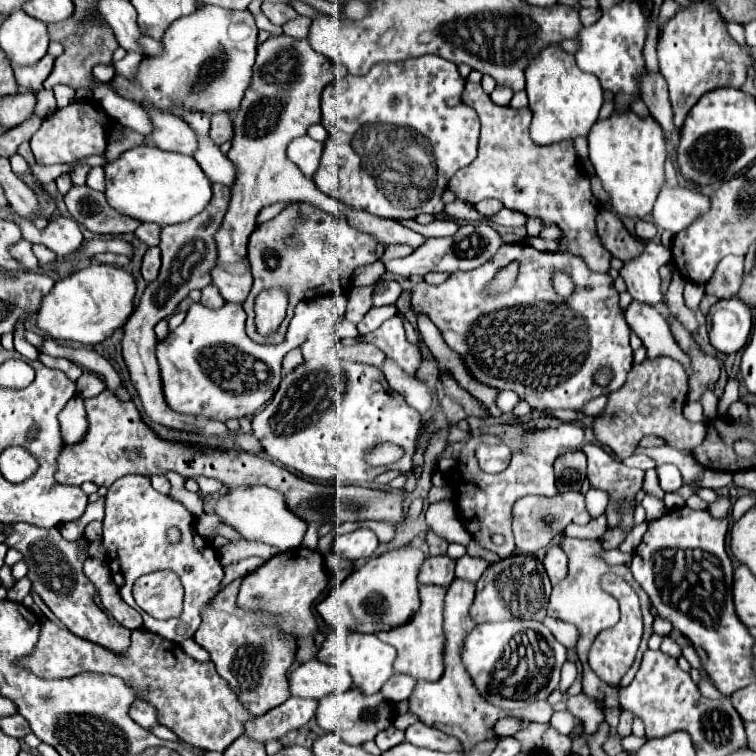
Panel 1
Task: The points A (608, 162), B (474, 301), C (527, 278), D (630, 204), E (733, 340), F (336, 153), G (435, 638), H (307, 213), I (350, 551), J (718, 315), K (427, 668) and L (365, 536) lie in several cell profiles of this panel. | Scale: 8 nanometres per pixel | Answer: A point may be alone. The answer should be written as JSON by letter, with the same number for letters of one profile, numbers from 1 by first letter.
{"A":1,"B":2,"C":2,"D":1,"E":3,"F":4,"G":5,"H":6,"I":7,"J":3,"K":5,"L":7}

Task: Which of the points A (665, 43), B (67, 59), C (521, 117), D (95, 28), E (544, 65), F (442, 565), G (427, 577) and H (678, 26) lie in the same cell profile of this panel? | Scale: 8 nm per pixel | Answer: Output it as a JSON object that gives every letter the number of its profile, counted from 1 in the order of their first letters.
{"A":1,"B":2,"C":3,"D":2,"E":4,"F":5,"G":5,"H":1}

